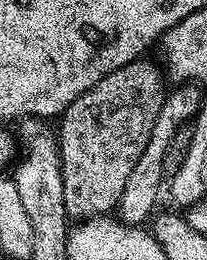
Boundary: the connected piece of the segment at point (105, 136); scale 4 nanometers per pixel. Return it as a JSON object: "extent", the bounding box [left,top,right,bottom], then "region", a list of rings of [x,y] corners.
{"extent":[57,59,168,223],"region":[[[139,59],[112,71],[100,83],[96,83],[84,95],[80,95],[65,109],[57,126],[58,153],[62,157],[62,178],[64,179],[64,207],[67,218],[81,223],[92,217],[105,217],[113,214],[118,200],[128,182],[128,175],[140,160],[161,105],[168,94],[168,81],[163,70],[147,59]]]}

